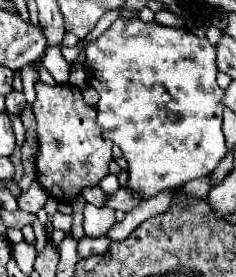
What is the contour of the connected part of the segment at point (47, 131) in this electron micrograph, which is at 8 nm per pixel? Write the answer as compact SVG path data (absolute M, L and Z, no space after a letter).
M35 84L34 114L38 122L38 156L36 156L36 180L48 194L58 190L62 202L72 202L88 186L98 186L104 176L110 174L108 164L112 160L112 144L104 142L100 128L96 126L96 110L82 100L76 86L68 84Z

